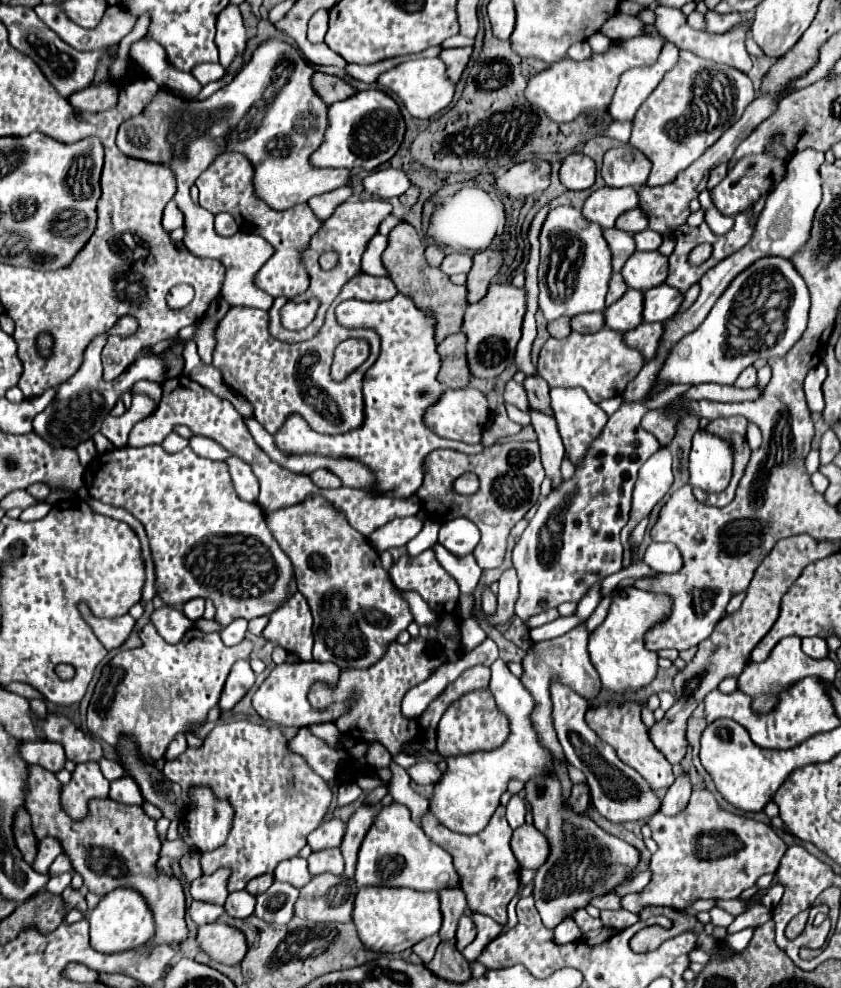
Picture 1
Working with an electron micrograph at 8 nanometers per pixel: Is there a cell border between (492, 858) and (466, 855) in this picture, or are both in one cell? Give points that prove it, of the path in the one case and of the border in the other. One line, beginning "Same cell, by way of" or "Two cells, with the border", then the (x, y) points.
Same cell, by way of (485, 863)

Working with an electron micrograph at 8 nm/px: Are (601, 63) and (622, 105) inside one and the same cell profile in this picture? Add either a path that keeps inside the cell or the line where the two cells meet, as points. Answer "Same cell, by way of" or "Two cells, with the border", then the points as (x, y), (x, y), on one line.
Two cells, with the border (608, 109), (621, 74), (633, 68), (651, 67), (657, 62), (666, 41)

